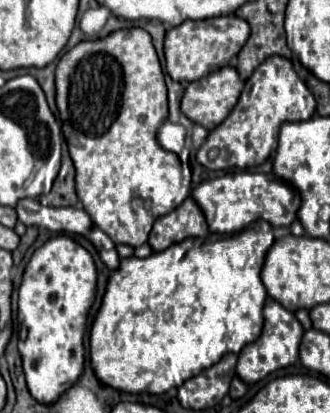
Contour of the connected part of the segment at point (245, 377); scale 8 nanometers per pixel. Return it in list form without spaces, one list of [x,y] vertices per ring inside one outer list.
[[[267,300],[265,308],[263,308],[263,316],[265,316],[265,324],[263,324],[261,336],[255,342],[247,344],[239,352],[237,374],[239,374],[239,378],[245,384],[253,384],[253,382],[265,378],[267,374],[293,364],[297,360],[297,356],[299,356],[299,342],[301,342],[301,336],[303,336],[303,326],[295,318],[295,314],[289,312],[289,310],[285,310],[279,302]]]

